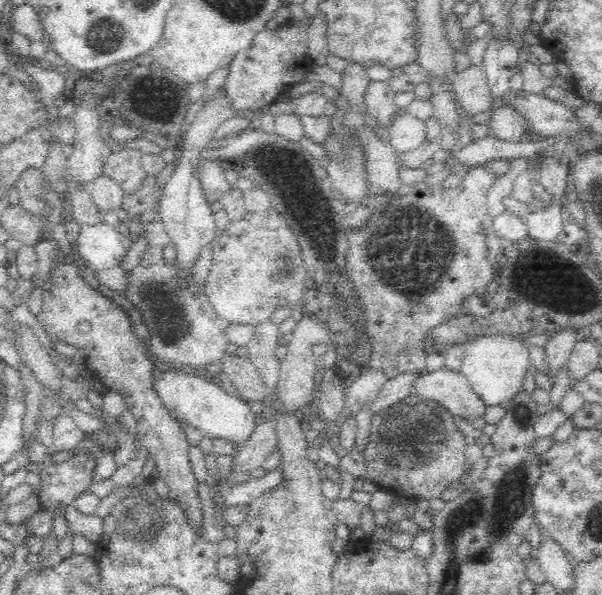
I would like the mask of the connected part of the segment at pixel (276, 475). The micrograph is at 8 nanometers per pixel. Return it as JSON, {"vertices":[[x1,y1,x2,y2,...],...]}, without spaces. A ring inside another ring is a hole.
{"vertices":[[282,462,270,470,264,478,252,478,248,484,242,484,242,486,236,486,232,490,226,488,220,488,220,492,224,494,224,500,226,500,226,508,230,506,246,506,246,504,252,504,258,496,266,494,266,492,274,492,276,488,280,488,280,484,284,482,284,466]]}

